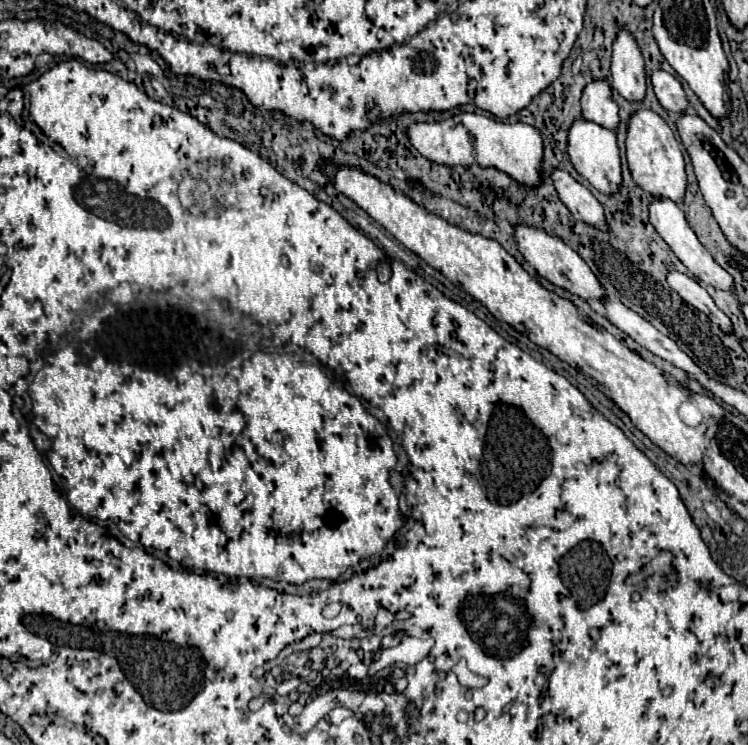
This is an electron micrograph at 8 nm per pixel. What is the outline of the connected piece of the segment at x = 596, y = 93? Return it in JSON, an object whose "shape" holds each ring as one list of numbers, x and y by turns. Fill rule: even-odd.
{"shape":[[594,80,582,92,582,116,604,128,616,130,618,126,618,104,612,98,608,80]]}

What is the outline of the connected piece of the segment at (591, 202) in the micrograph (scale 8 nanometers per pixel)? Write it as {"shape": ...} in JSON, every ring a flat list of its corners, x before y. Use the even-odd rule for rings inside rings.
{"shape":[[554,168,550,178,554,182,554,188,556,188,560,200,564,202,564,206,568,206,568,210,572,212,572,216,576,220,582,220,582,222,586,222,590,226,596,226,596,228,606,226,602,206,592,196,590,190,586,190,566,170,560,170,560,168]]}

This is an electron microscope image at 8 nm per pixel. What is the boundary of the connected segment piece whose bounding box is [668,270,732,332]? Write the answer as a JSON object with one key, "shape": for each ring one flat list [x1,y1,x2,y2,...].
{"shape":[[672,270,672,272,668,272,668,286,674,292,678,292,690,306,704,312,712,322,716,322,722,328,722,332,732,332,730,318,722,310,718,310,718,306,710,298,710,294,694,278]]}

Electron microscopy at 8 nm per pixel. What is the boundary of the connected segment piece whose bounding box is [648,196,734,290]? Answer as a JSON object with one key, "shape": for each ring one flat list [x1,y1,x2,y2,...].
{"shape":[[648,196,650,198,650,206,648,206,648,214,650,214,650,224,656,228,656,232,662,236,662,240,672,248,672,252,682,260,682,264,696,274,696,278,700,278,706,284,712,284,714,288,720,290,732,290,732,276,714,262,714,258,708,254,708,250,698,242,694,230,688,226,684,212,680,210,680,206,668,198,656,198,656,196]]}

